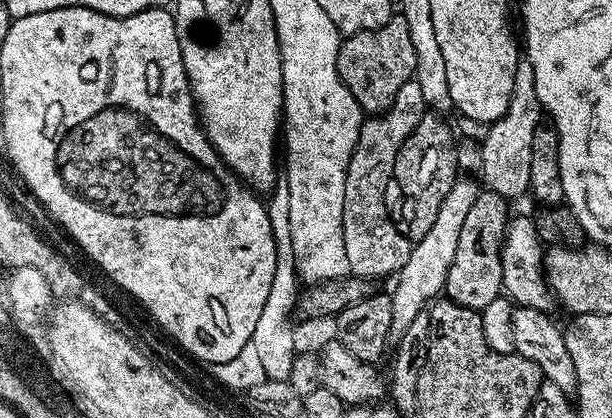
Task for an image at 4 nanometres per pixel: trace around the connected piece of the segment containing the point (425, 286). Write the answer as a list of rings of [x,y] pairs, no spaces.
[[[458,177],[455,184],[451,184],[451,192],[439,204],[439,212],[435,215],[435,224],[427,236],[416,239],[412,243],[407,264],[403,264],[401,273],[396,275],[398,286],[391,290],[391,332],[390,339],[399,340],[403,332],[415,320],[415,316],[426,313],[427,307],[444,291],[447,271],[455,260],[455,247],[459,244],[459,228],[463,228],[463,220],[471,213],[471,204],[475,204],[479,193],[471,179]]]

